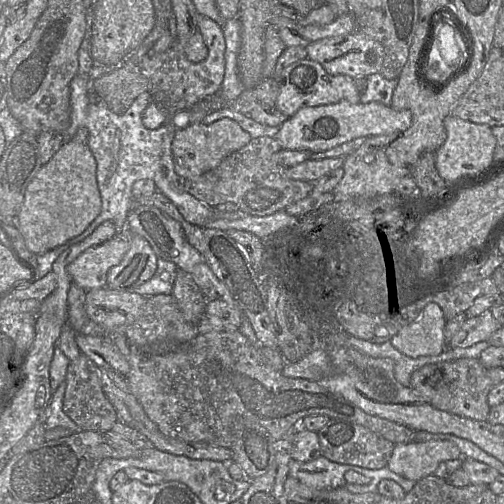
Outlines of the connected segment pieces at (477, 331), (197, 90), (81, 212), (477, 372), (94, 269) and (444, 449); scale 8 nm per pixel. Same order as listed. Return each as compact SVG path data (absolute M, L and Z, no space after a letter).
M486 310L477 317L467 318L449 341L448 348L466 348L481 341L488 341L501 327L503 326L494 319L491 310Z
M202 15L198 16L198 27L208 48L208 55L202 62L189 61L183 46L175 40L165 52L145 55L139 63L149 81L148 92L152 97L152 103L142 114L143 125L149 130L156 130L178 115L185 115L199 101L209 98L221 88L226 66L223 28L211 18Z
M79 128L73 138L65 141L52 159L40 168L26 188L16 227L33 254L44 254L80 235L101 212L97 163L88 146L88 137L88 129Z
M461 358L452 361L427 364L414 371L410 388L434 408L477 421L487 421L490 406L488 393L493 387L488 370L479 359Z
M125 229L121 234L80 254L67 269L71 283L85 291L106 287L108 271L119 265L129 250L128 232Z
M429 440L395 444L386 467L395 474L413 481L433 475L438 465L463 458L459 448L446 440Z

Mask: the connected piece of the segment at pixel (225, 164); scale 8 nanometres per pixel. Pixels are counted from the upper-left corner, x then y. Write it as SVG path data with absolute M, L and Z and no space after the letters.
M274 137L252 138L250 143L230 154L214 169L195 179L186 179L185 190L199 201L213 208L226 202L232 202L247 215L262 217L285 210L288 205L307 197L313 189L313 182L292 180L285 176L284 170L289 167L280 167L272 161L273 154L281 149L280 143Z

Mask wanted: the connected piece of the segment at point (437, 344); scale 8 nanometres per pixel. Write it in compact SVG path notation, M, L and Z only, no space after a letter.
M429 303L421 315L390 340L395 349L409 358L437 356L446 349L446 319L436 303Z

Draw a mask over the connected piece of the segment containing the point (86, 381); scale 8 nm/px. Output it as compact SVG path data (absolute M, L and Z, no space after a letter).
M81 353L78 358L69 363L63 411L81 431L111 431L118 420L114 406L102 389L100 368L85 354Z

